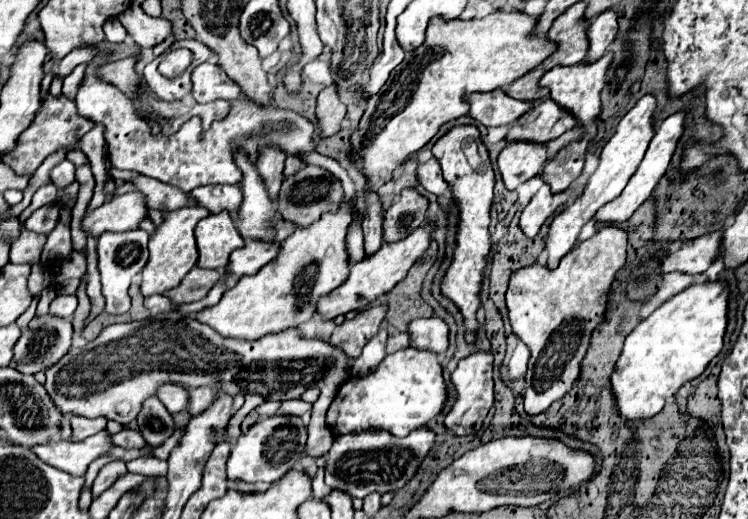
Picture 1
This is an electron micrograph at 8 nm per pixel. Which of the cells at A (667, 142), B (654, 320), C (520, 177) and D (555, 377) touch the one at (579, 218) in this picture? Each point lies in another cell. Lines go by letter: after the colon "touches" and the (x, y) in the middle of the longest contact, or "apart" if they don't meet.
A: touches (629, 178)
B: apart
C: apart
D: touches (559, 260)

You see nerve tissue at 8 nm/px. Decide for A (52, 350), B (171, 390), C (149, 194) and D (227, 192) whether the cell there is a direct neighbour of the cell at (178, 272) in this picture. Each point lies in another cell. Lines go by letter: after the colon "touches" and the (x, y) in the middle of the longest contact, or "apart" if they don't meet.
A: apart
B: apart
C: touches (180, 207)
D: touches (204, 207)

